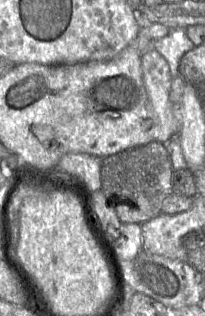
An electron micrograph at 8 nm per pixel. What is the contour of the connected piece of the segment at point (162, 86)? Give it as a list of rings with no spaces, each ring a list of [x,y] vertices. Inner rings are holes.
[[[155,49],[141,54],[141,69],[144,85],[157,119],[157,135],[155,141],[164,143],[178,133],[178,121],[172,114],[169,100],[171,75],[165,58]]]

